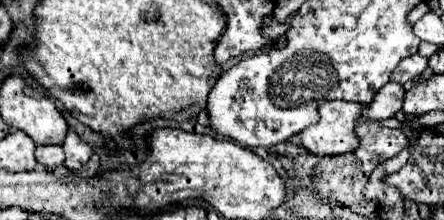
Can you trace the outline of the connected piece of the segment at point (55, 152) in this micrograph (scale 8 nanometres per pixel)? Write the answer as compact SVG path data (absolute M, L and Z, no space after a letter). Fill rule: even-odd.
M36 146L36 160L42 166L64 164L64 150L62 146Z

